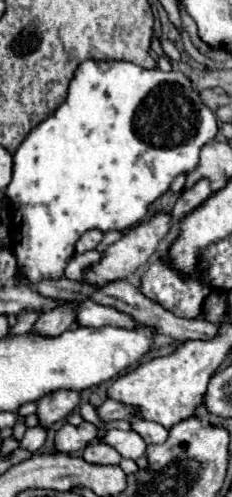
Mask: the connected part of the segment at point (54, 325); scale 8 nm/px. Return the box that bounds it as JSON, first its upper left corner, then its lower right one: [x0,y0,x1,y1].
[33,308,73,338]

